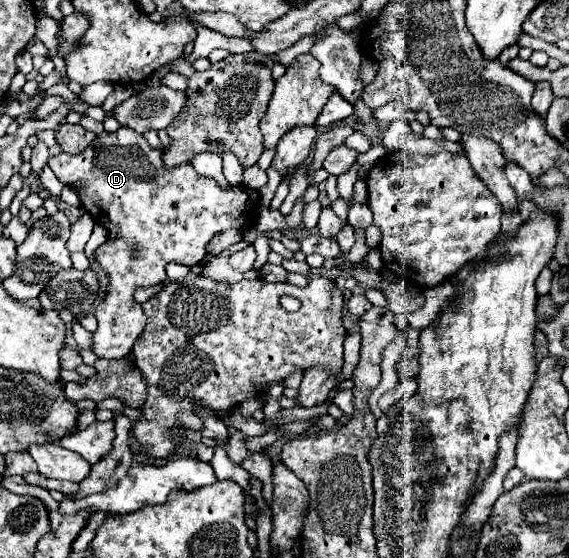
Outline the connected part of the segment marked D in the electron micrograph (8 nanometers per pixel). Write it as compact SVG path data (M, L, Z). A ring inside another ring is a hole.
M120 127L114 133L106 133L106 131L100 133L92 141L90 149L84 149L78 155L62 151L58 157L52 157L48 161L48 167L62 183L78 191L86 211L94 217L96 223L102 223L108 229L108 241L96 251L96 259L110 275L110 291L106 293L106 299L96 307L94 313L98 319L98 329L94 331L94 349L92 349L98 357L104 359L124 359L132 351L132 345L138 339L138 335L142 333L146 317L142 309L134 303L136 289L146 289L164 283L166 265L170 261L180 261L182 265L188 267L198 265L198 261L206 253L210 239L216 233L226 231L230 227L248 229L258 215L258 203L260 203L258 191L250 193L250 189L246 189L244 185L222 191L214 179L198 175L190 163L182 167L174 167L174 171L166 171L162 167L162 151L152 149L148 141L130 127ZM132 249L138 249L142 257L134 259L130 255Z

